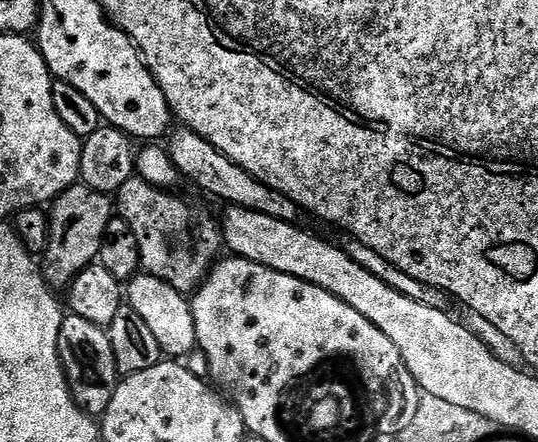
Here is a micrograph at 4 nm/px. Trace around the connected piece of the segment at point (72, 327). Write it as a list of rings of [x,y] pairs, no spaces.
[[[67,313],[59,330],[59,360],[67,378],[67,388],[77,406],[92,417],[102,416],[115,392],[117,372],[110,334],[104,328],[85,321],[85,317]]]

